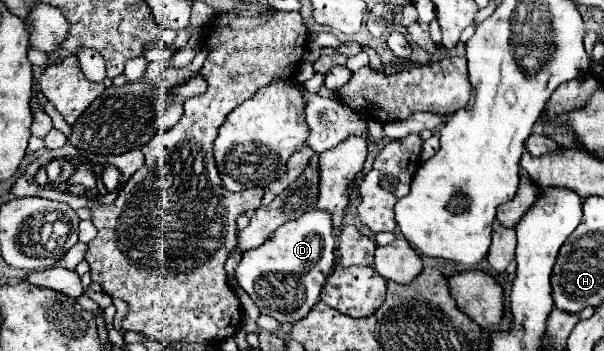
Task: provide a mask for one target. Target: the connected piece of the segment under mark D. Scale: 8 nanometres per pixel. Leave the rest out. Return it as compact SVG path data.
M312 208L300 218L282 224L260 248L246 252L236 270L236 278L262 314L268 314L282 324L294 324L320 300L320 292L336 260L334 250L336 232L330 212Z

